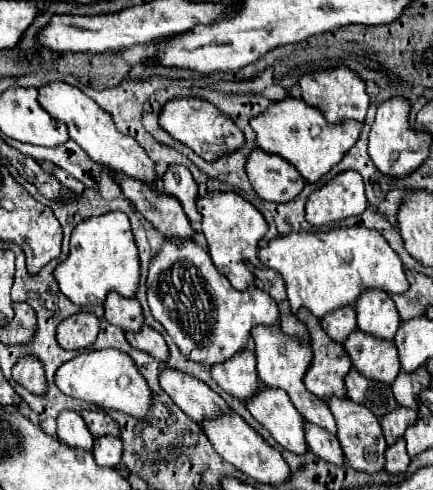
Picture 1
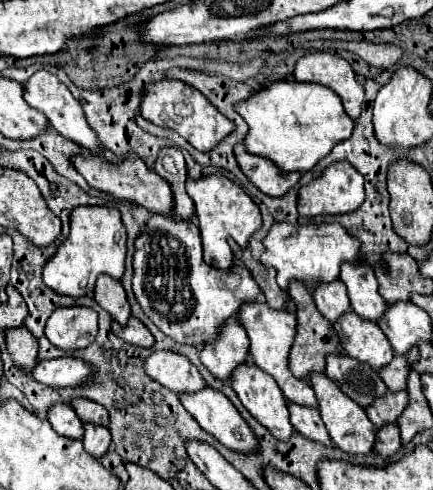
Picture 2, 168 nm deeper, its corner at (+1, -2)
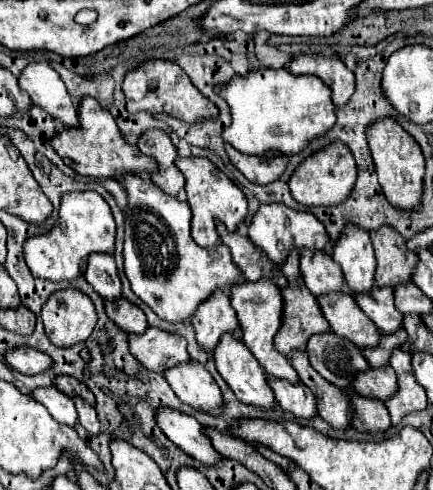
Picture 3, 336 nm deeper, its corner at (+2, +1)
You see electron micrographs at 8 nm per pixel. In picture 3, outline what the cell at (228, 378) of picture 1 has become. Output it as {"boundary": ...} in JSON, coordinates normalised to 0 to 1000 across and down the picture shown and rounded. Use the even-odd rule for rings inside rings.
{"boundary":[[[499,594],[476,618],[467,618],[467,627],[457,627],[453,643],[443,647],[443,663],[462,708],[494,720],[513,684],[550,671],[550,651],[527,602],[517,594]]]}

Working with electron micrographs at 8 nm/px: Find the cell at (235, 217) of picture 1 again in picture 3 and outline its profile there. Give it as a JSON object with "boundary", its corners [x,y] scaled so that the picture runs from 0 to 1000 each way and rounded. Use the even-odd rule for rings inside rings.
{"boundary":[[[411,320],[406,341],[430,361],[430,394],[434,394],[439,427],[443,427],[443,484],[462,504],[490,508],[508,488],[499,471],[499,451],[513,451],[527,463],[527,471],[540,476],[550,467],[550,455],[568,447],[573,439],[568,398],[476,320],[439,320],[439,324]]]}

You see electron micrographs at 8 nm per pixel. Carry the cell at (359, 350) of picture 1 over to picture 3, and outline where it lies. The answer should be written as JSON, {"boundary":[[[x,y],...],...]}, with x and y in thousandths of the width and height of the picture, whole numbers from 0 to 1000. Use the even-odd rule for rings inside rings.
{"boundary":[[[758,598],[734,606],[734,618],[776,684],[813,696],[831,712],[868,708],[878,700],[878,676],[845,651],[845,639],[831,635],[813,602]]]}

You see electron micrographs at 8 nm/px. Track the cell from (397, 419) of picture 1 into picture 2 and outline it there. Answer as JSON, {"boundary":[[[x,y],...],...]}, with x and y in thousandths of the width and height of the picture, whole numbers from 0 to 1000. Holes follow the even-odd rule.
{"boundary":[[[935,796],[894,800],[889,808],[866,812],[866,820],[843,833],[843,841],[848,841],[852,857],[875,873],[894,861],[912,861],[921,853],[921,845],[940,833],[940,820],[945,820],[945,808]]]}

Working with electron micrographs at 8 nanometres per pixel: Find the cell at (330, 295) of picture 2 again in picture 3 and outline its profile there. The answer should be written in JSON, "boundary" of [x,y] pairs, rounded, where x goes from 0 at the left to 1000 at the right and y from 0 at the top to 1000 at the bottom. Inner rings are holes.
{"boundary":[[[693,512],[693,553],[725,606],[781,598],[794,586],[790,549],[748,512]]]}

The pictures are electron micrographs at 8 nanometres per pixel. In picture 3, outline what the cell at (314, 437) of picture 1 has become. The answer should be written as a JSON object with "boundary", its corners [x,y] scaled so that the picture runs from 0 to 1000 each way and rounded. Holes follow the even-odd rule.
{"boundary":[[[619,769],[619,782],[637,806],[637,818],[642,827],[674,843],[679,851],[693,851],[693,855],[721,855],[730,851],[730,814],[725,814],[725,802],[688,782],[688,786],[674,786],[656,773],[637,773],[637,769]]]}

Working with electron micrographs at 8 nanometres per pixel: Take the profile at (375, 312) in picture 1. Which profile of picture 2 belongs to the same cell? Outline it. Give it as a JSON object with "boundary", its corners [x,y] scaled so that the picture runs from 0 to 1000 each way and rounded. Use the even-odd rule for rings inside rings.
{"boundary":[[[838,531],[824,543],[820,539],[811,543],[811,535],[792,535],[783,567],[801,584],[815,637],[843,653],[871,657],[875,645],[885,645],[894,616],[871,596],[871,567],[861,559],[857,535]]]}

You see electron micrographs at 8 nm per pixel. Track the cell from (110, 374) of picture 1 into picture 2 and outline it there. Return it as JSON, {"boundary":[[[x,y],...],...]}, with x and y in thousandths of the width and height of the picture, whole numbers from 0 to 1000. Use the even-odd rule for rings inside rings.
{"boundary":[[[122,731],[85,739],[67,763],[95,784],[145,792],[192,784],[215,763],[215,751],[182,731]]]}

